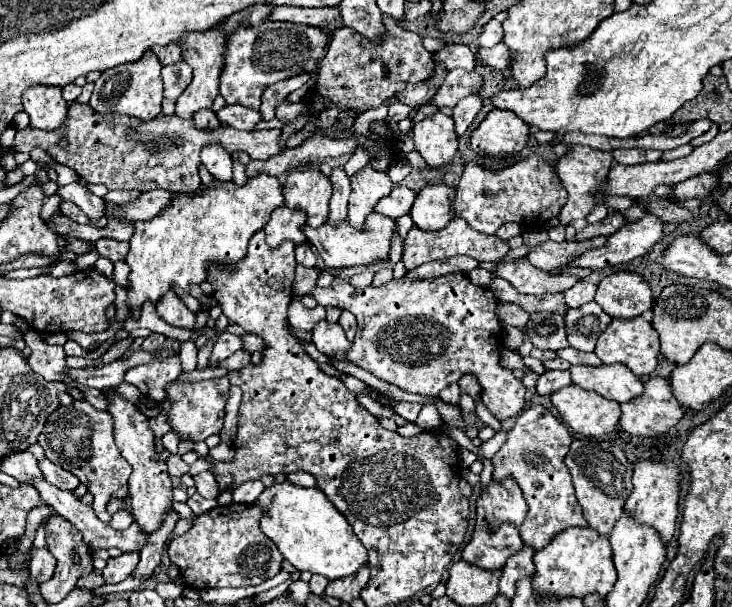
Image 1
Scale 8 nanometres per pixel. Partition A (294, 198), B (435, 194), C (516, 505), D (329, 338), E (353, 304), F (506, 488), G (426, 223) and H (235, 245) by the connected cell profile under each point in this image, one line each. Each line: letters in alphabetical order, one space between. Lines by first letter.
A
B G
C F
D
E
H

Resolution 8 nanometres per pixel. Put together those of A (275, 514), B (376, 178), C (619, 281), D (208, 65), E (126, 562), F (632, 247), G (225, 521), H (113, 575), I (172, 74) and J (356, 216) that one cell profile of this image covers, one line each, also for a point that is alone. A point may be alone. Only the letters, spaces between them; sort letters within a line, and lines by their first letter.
A
B J
C
D
E H
F
G
I

